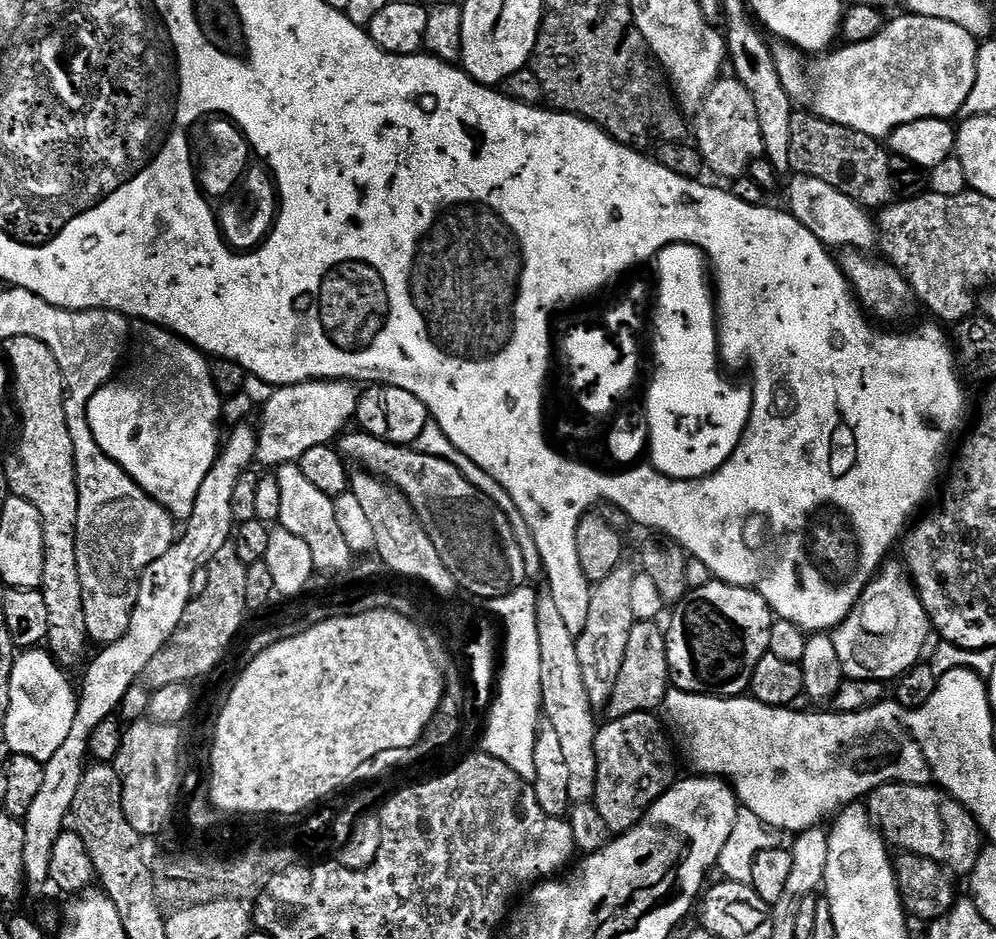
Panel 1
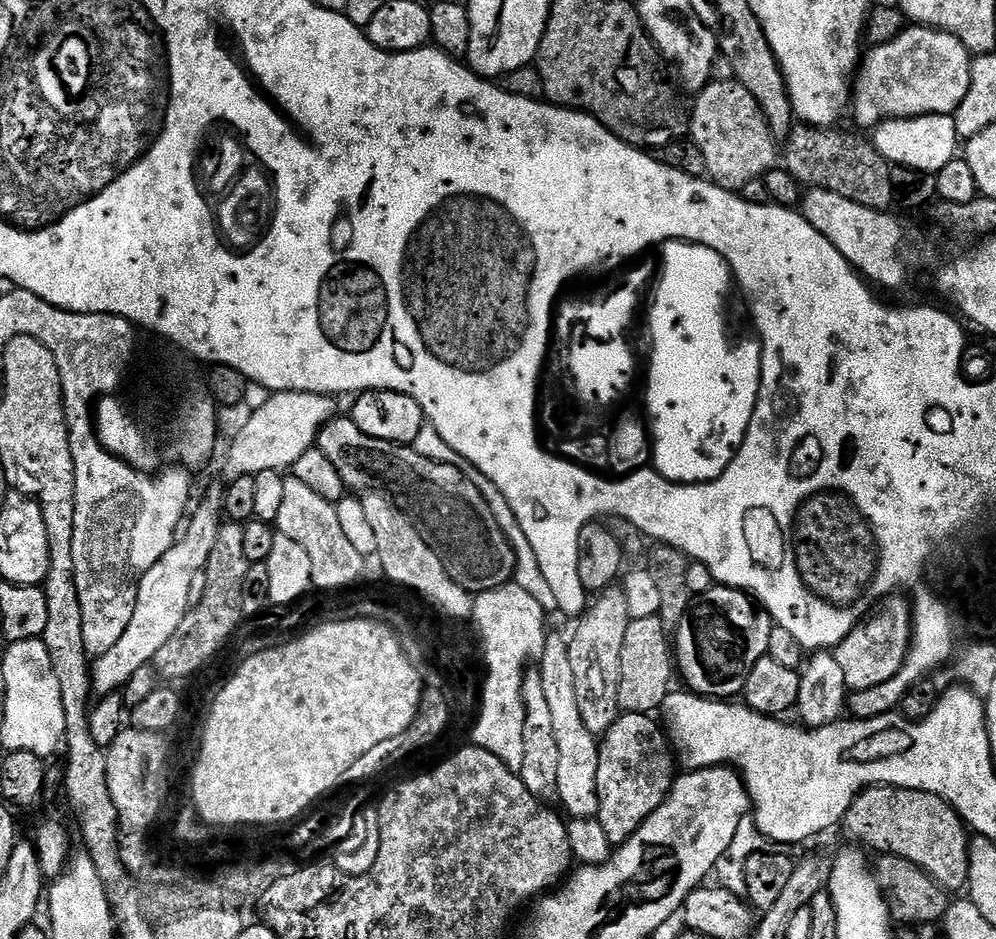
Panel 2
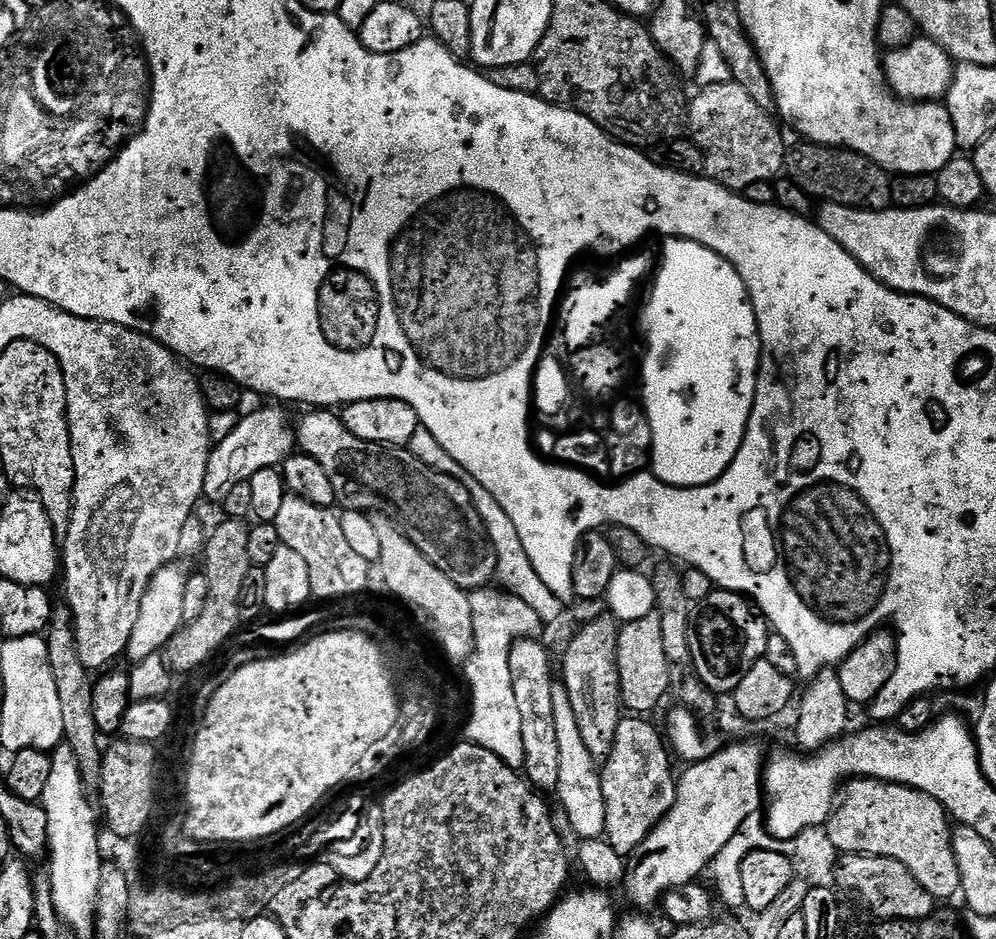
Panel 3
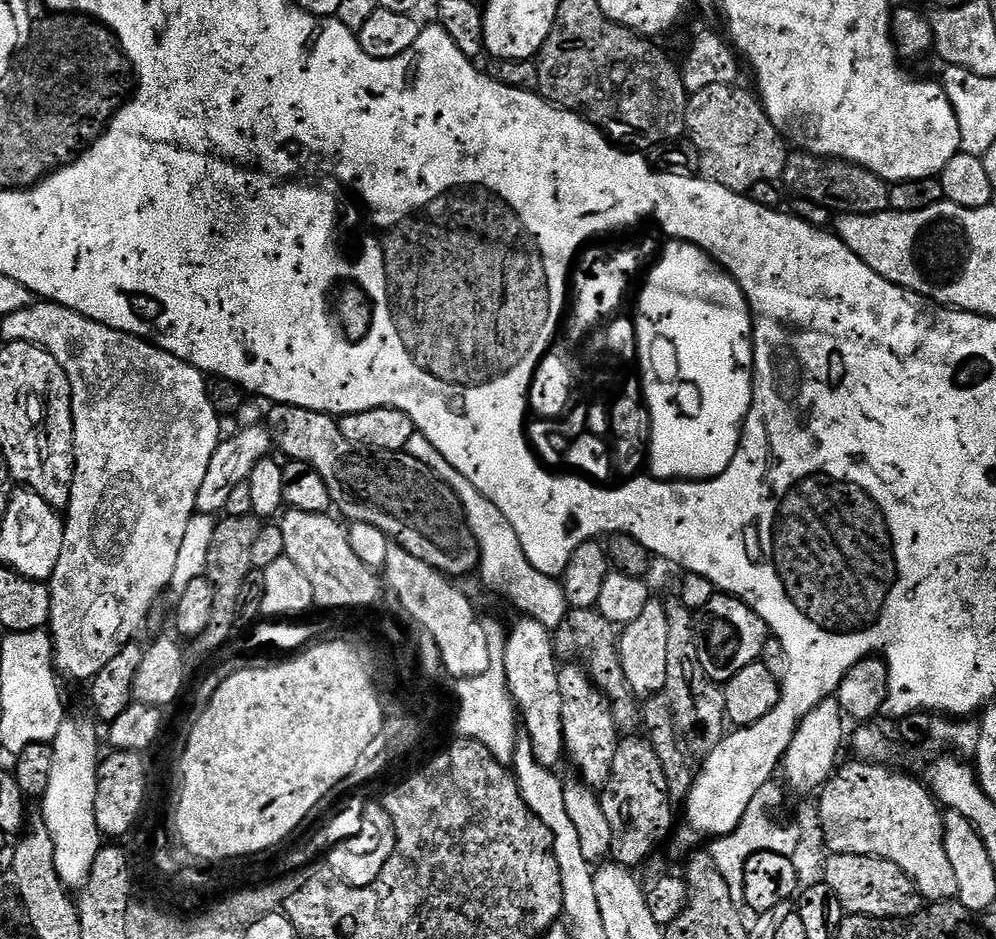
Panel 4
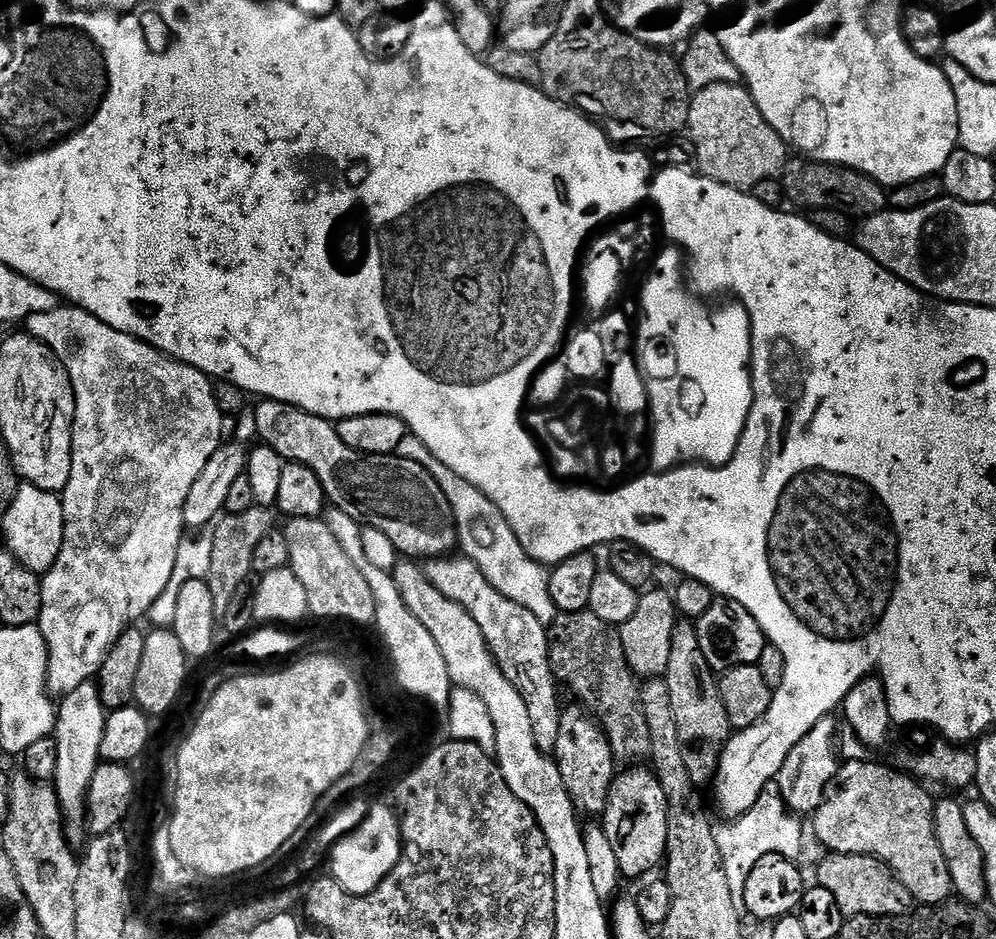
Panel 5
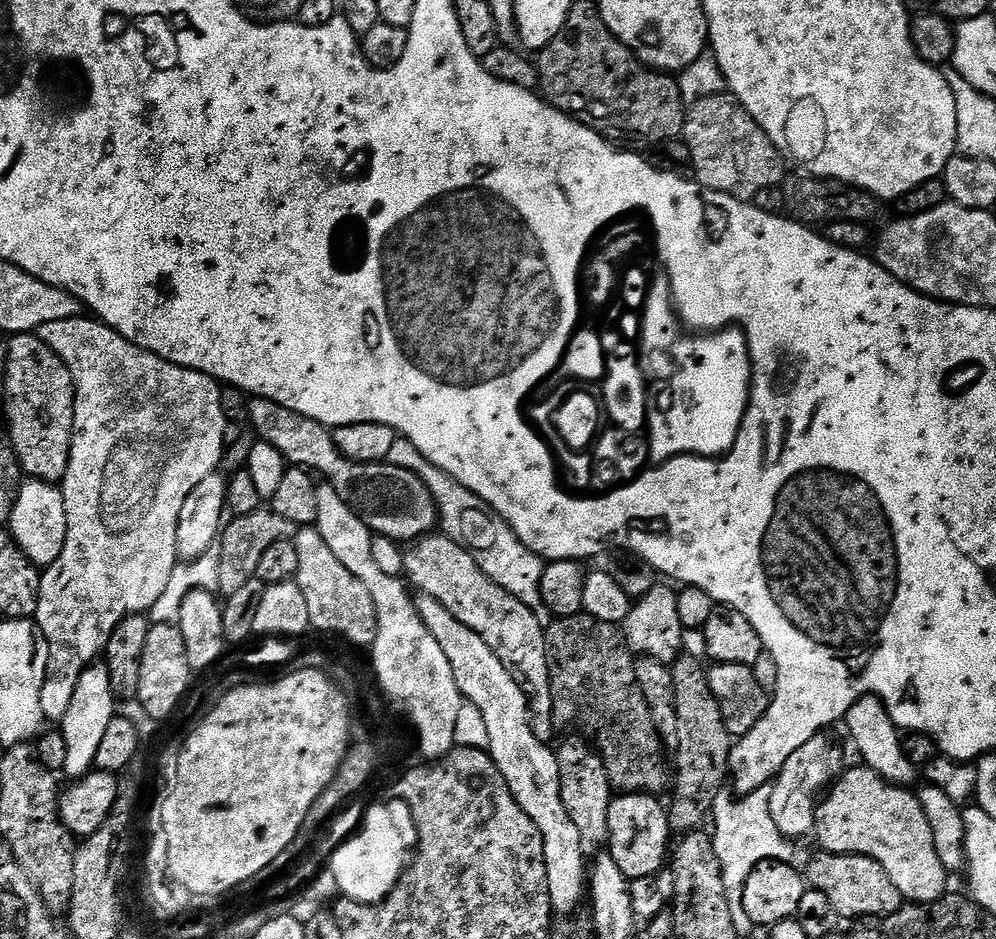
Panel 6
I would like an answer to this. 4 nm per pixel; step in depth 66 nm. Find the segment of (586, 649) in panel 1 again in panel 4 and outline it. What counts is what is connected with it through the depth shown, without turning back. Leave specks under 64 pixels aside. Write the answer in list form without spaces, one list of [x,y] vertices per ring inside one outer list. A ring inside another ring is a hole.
[[[568,662],[560,668],[558,690],[562,694],[562,734],[567,763],[576,767],[581,781],[593,790],[603,789],[614,766],[614,754],[622,739],[607,696],[579,663]]]

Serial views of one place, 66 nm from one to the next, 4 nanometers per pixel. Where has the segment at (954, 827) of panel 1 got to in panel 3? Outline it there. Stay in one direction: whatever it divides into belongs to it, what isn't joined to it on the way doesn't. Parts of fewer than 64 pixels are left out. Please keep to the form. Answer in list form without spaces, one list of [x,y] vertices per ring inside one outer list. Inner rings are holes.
[[[853,778],[841,787],[838,803],[833,807],[826,829],[840,854],[885,856],[902,862],[902,866],[906,866],[906,870],[910,870],[910,874],[914,874],[914,878],[918,878],[918,882],[930,890],[937,902],[961,895],[958,858],[954,858],[952,845],[954,828],[948,811],[934,798],[930,798],[930,794],[919,792],[917,788],[908,788],[904,784],[890,784],[886,780]]]

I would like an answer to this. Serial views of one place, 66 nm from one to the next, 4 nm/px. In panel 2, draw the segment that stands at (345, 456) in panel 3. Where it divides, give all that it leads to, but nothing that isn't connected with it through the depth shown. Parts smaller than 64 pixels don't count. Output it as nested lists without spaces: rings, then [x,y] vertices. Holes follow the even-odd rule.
[[[343,414],[321,428],[318,447],[342,478],[345,489],[356,494],[384,493],[408,517],[430,550],[438,554],[446,574],[468,593],[501,588],[513,579],[515,552],[498,526],[498,518],[494,518],[478,486],[458,474],[454,466],[422,458],[410,446],[370,438]]]

